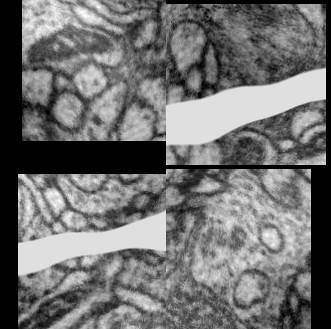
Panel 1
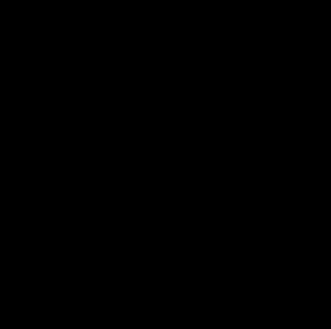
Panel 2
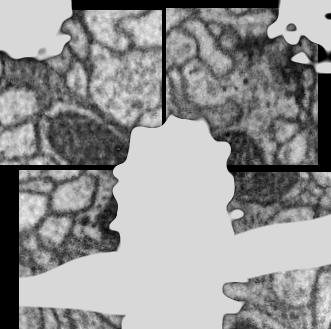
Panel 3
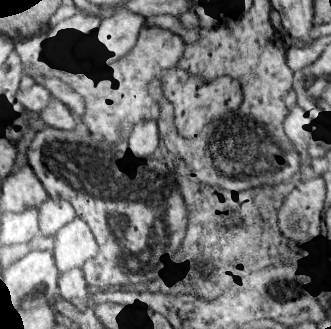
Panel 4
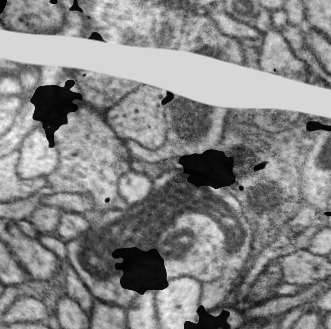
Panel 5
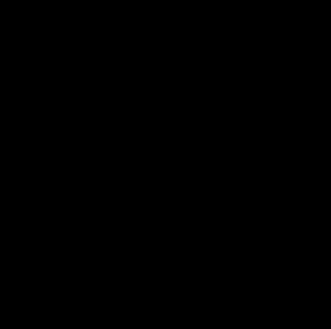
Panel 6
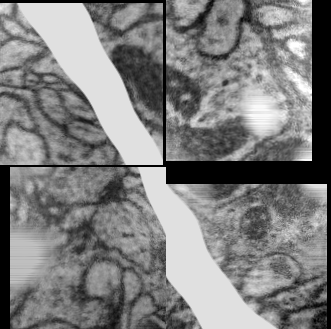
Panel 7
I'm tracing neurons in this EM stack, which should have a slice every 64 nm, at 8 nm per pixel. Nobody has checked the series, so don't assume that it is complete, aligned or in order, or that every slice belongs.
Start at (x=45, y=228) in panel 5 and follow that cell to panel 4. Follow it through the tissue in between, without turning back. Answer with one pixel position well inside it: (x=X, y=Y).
(x=36, y=99)

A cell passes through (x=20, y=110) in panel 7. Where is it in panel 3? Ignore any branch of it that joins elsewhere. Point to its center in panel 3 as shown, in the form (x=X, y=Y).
(x=99, y=19)

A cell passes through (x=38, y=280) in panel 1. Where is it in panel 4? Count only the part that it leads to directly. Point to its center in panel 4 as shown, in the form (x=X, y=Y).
(x=196, y=105)

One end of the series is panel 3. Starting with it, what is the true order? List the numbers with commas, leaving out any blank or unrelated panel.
3, 4, 5, 7, 1

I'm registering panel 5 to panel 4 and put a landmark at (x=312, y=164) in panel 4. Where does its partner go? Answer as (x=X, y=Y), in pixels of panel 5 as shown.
(x=251, y=29)

